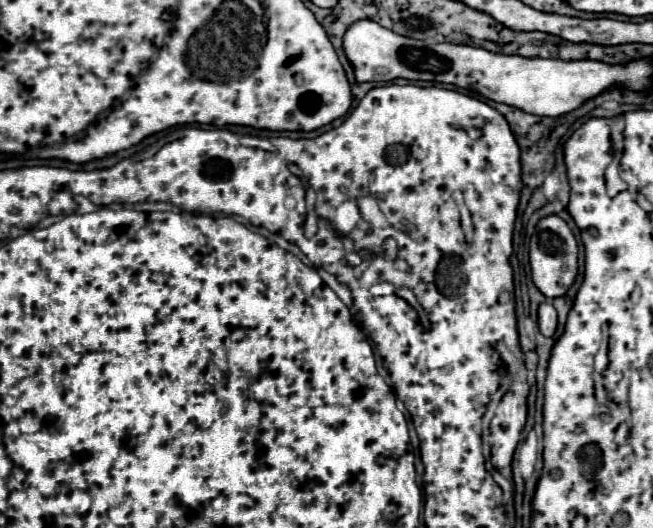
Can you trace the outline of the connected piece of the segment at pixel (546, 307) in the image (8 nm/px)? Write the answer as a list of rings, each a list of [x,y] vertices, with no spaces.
[[[551,303],[539,305],[539,329],[545,337],[553,337],[557,329],[557,311]]]

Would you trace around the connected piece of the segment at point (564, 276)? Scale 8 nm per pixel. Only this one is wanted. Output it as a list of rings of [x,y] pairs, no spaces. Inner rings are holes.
[[[549,215],[537,223],[537,229],[531,237],[529,259],[533,283],[547,299],[563,297],[569,291],[577,277],[577,241],[561,217]]]

